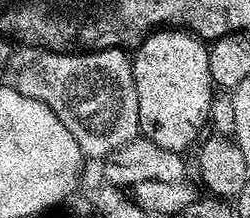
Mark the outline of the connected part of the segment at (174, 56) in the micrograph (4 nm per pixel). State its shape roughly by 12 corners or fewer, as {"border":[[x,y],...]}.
{"border":[[158,29],[131,62],[140,134],[182,153],[209,123],[208,46]]}

